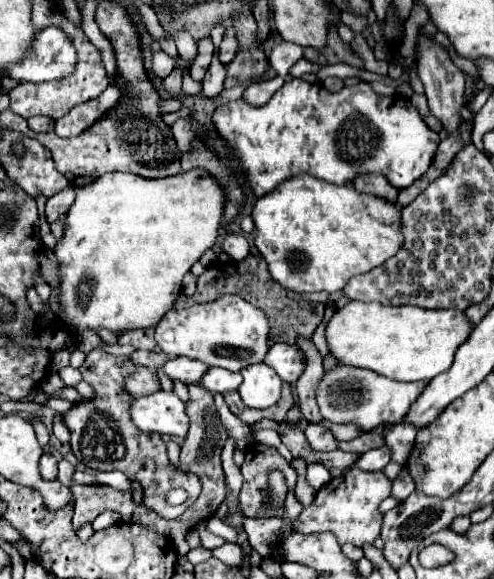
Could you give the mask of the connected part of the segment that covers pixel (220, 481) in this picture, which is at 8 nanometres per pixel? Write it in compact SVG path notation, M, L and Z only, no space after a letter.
M188 385L190 389L190 403L188 403L188 415L190 415L190 431L186 435L186 441L180 449L180 471L188 471L188 473L196 473L202 481L202 495L200 501L196 501L194 505L190 505L178 519L164 519L158 513L154 513L154 531L168 537L170 541L176 541L176 551L180 555L188 553L188 545L184 541L184 535L194 527L194 523L202 517L212 517L212 513L216 511L216 507L224 501L226 497L226 489L224 489L224 471L222 471L222 461L220 461L220 453L222 447L228 439L226 429L220 423L220 417L216 413L214 407L214 399L212 393L202 389L200 385Z

